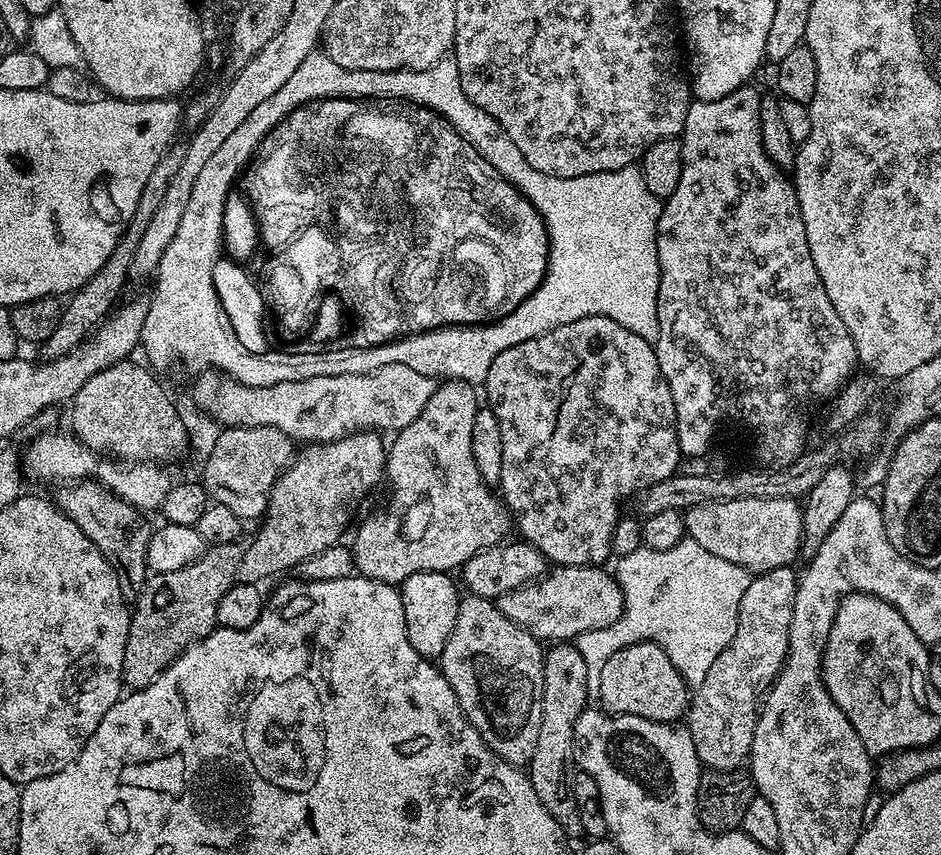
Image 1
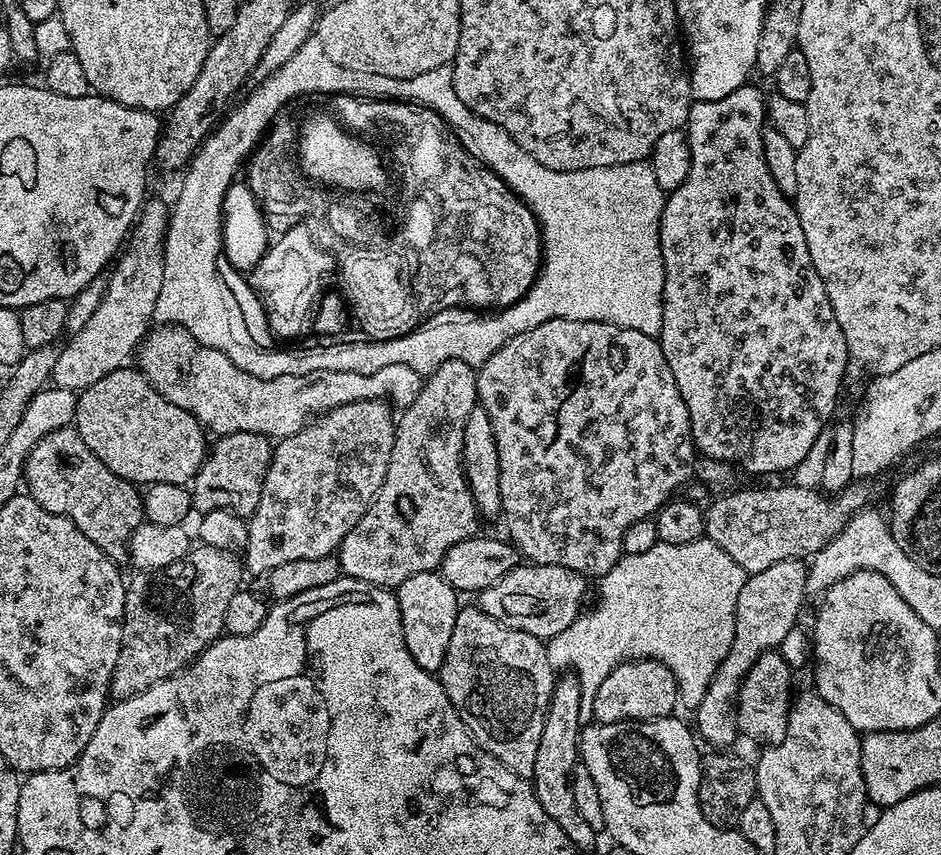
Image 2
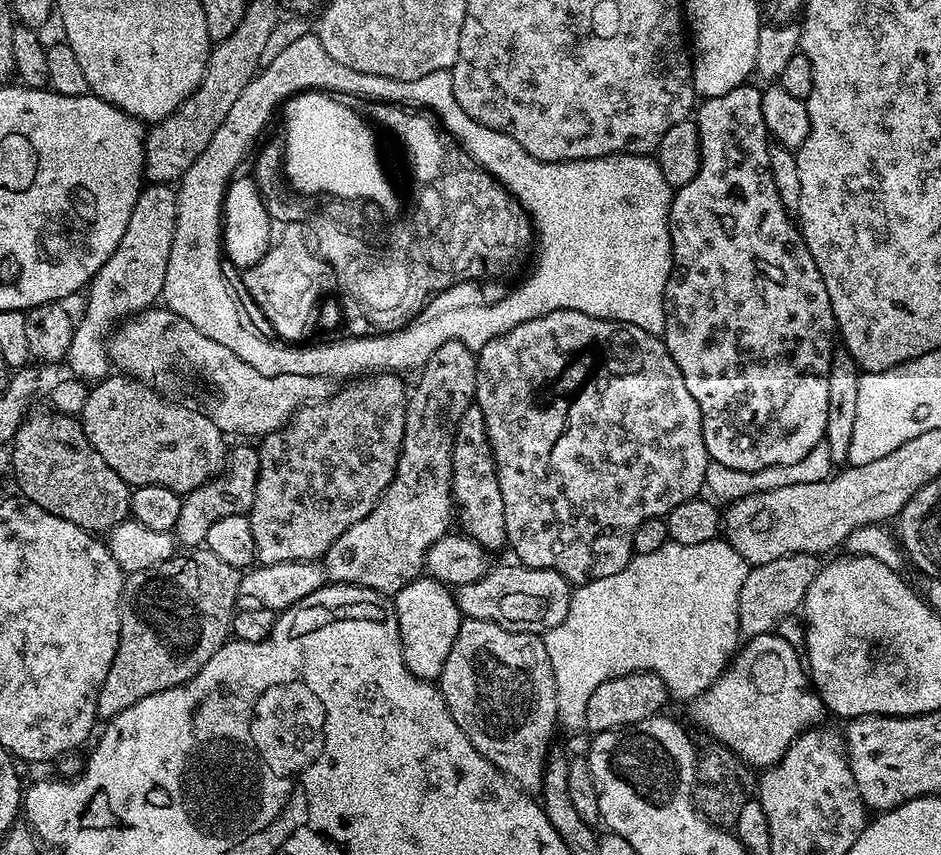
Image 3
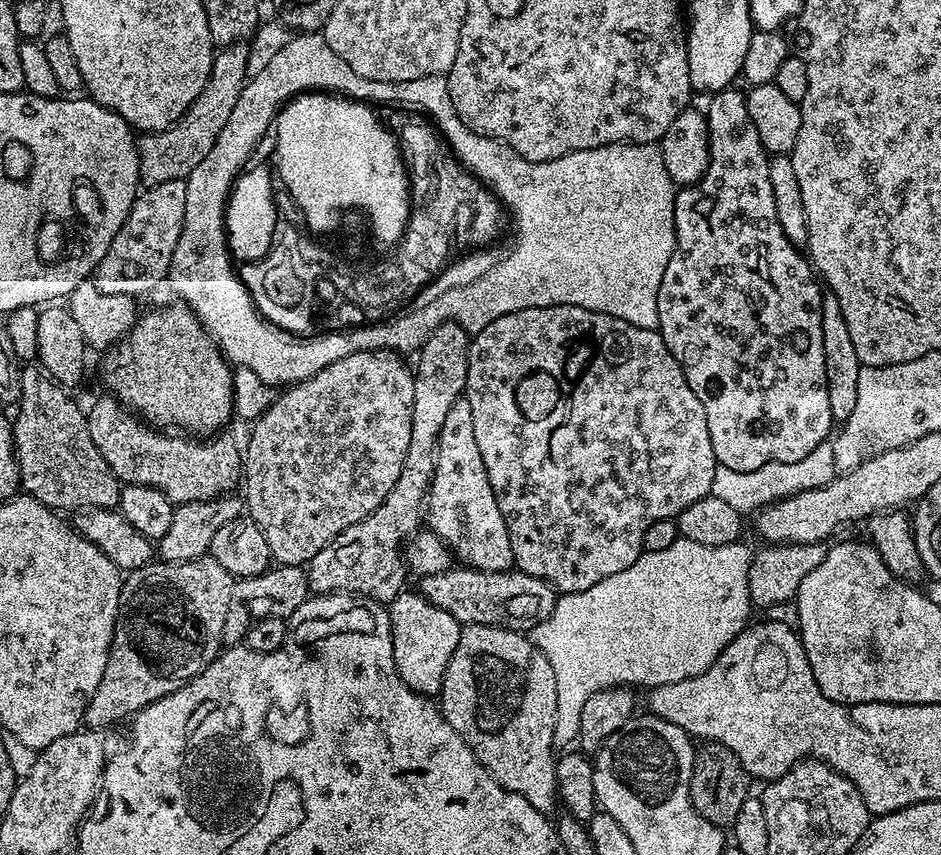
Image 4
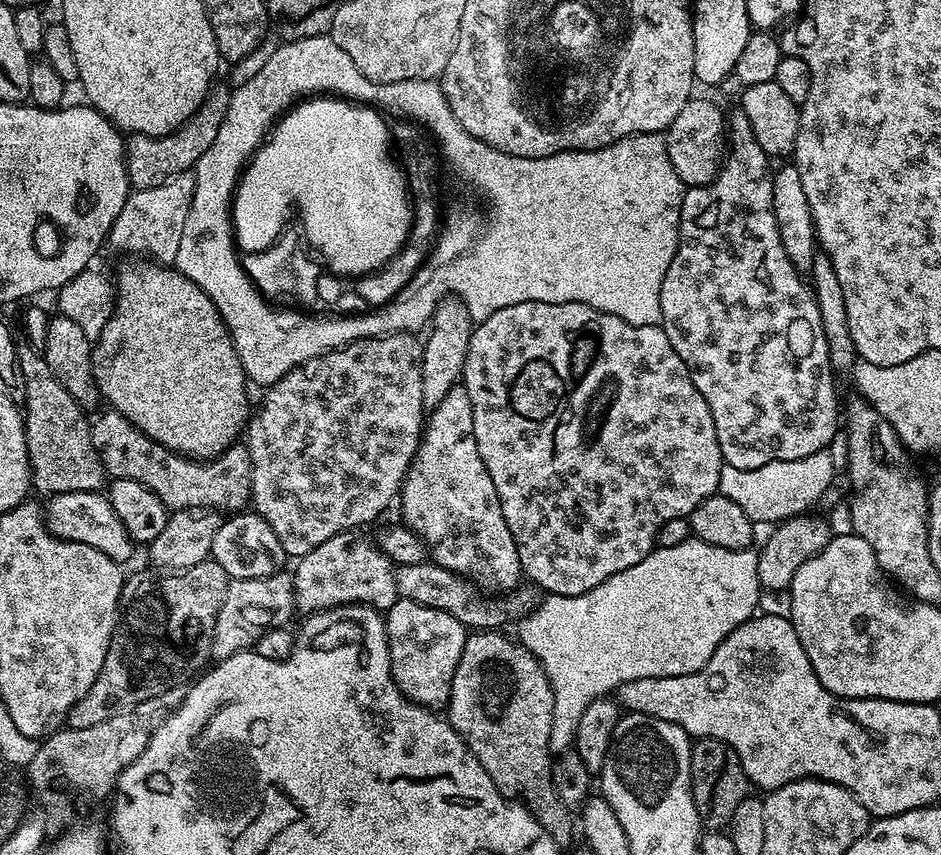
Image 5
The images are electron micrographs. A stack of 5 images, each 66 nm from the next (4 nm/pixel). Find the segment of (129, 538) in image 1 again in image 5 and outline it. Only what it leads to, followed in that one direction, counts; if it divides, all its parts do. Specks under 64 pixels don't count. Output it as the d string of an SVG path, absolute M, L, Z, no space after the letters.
M23 334L16 336L16 367L19 383L24 383L22 415L24 418L24 433L26 434L26 450L30 458L30 470L32 471L33 489L37 493L39 491L45 492L45 497L48 498L58 494L70 494L71 492L101 491L106 484L106 473L98 450L94 450L89 413L68 393L62 386L62 382L58 382L58 378L54 378L43 351L30 346L30 342Z

